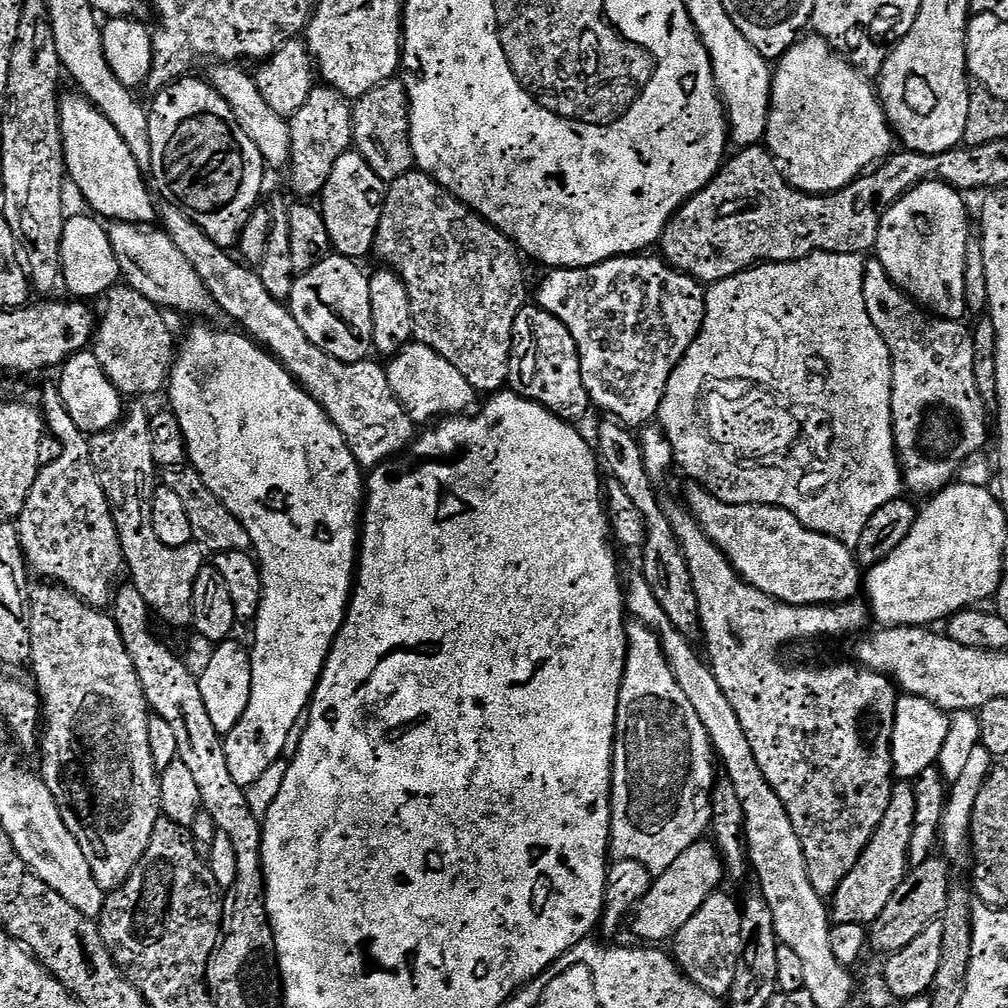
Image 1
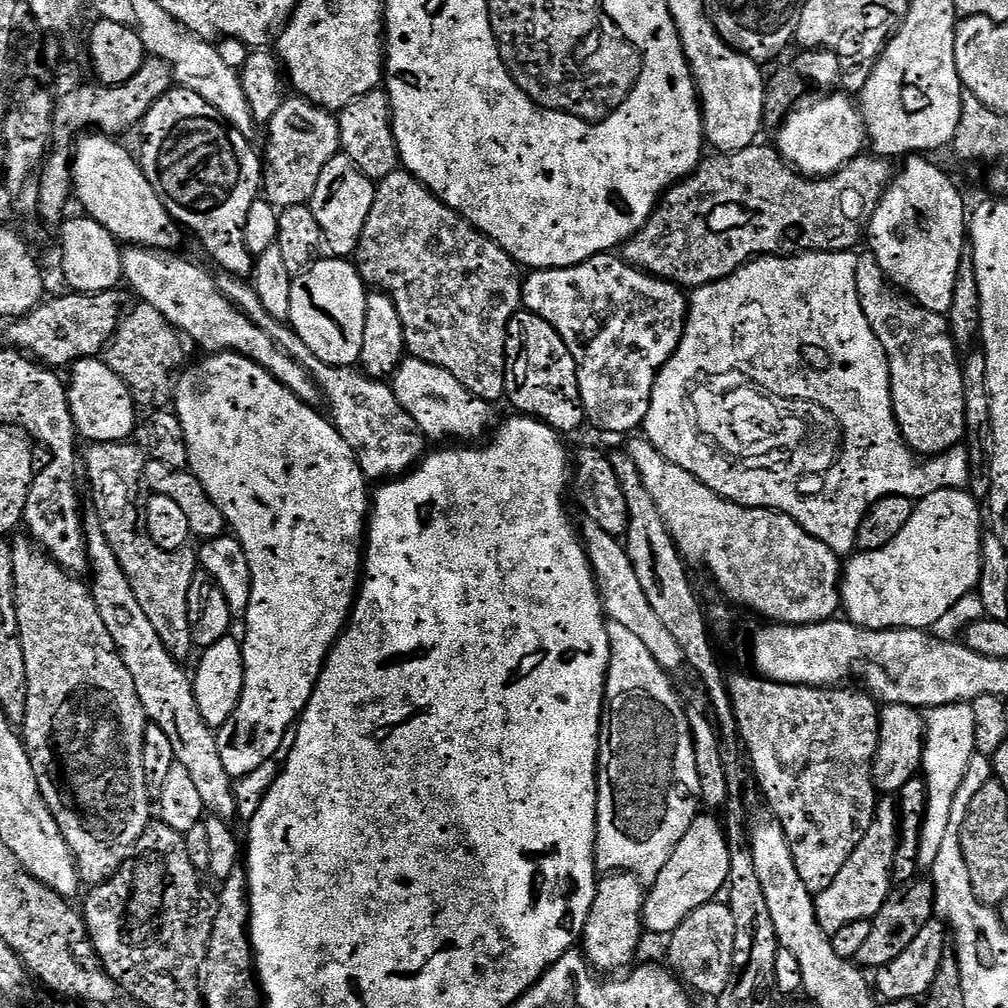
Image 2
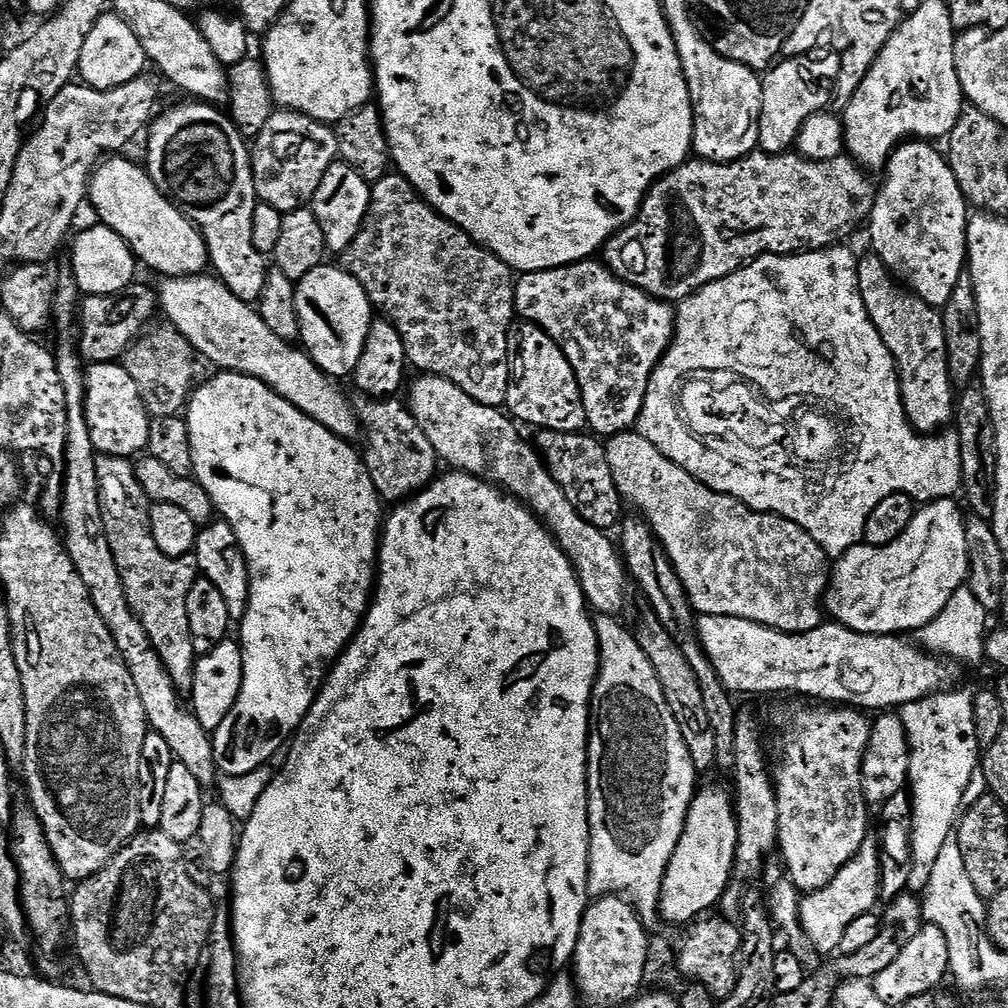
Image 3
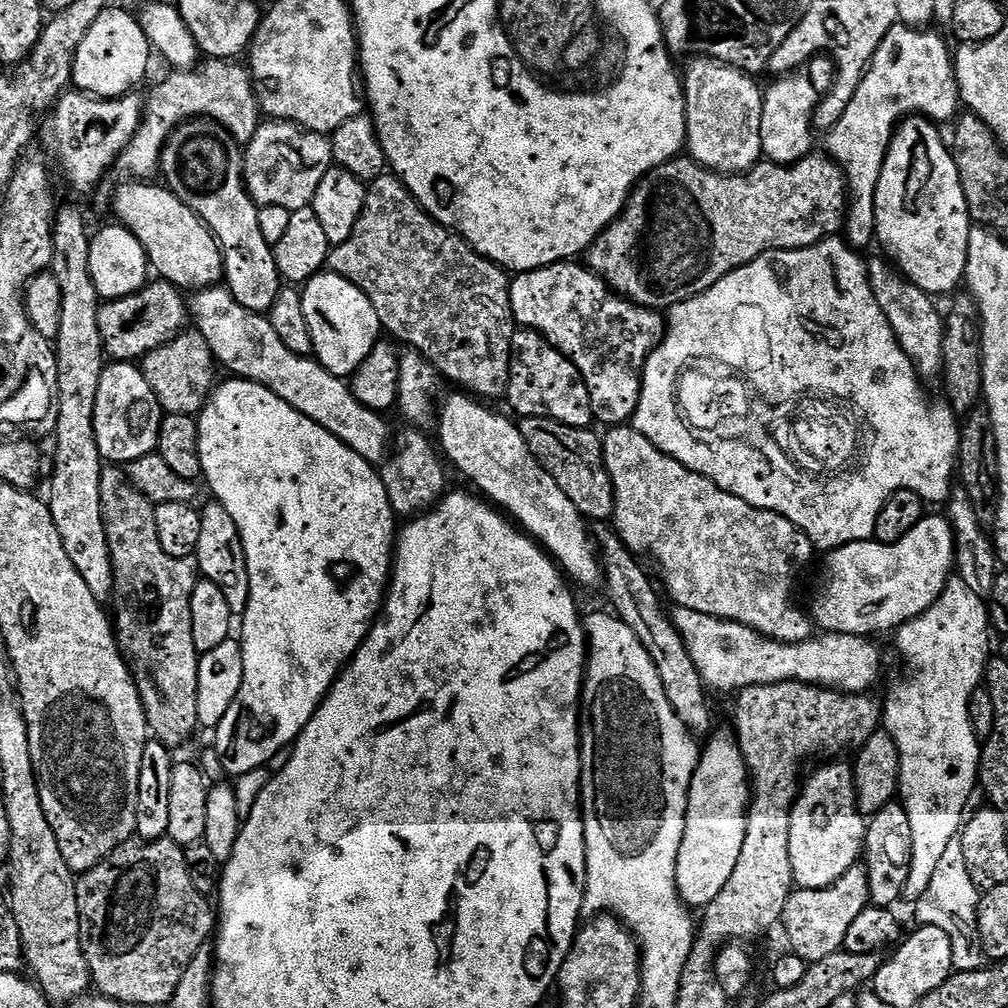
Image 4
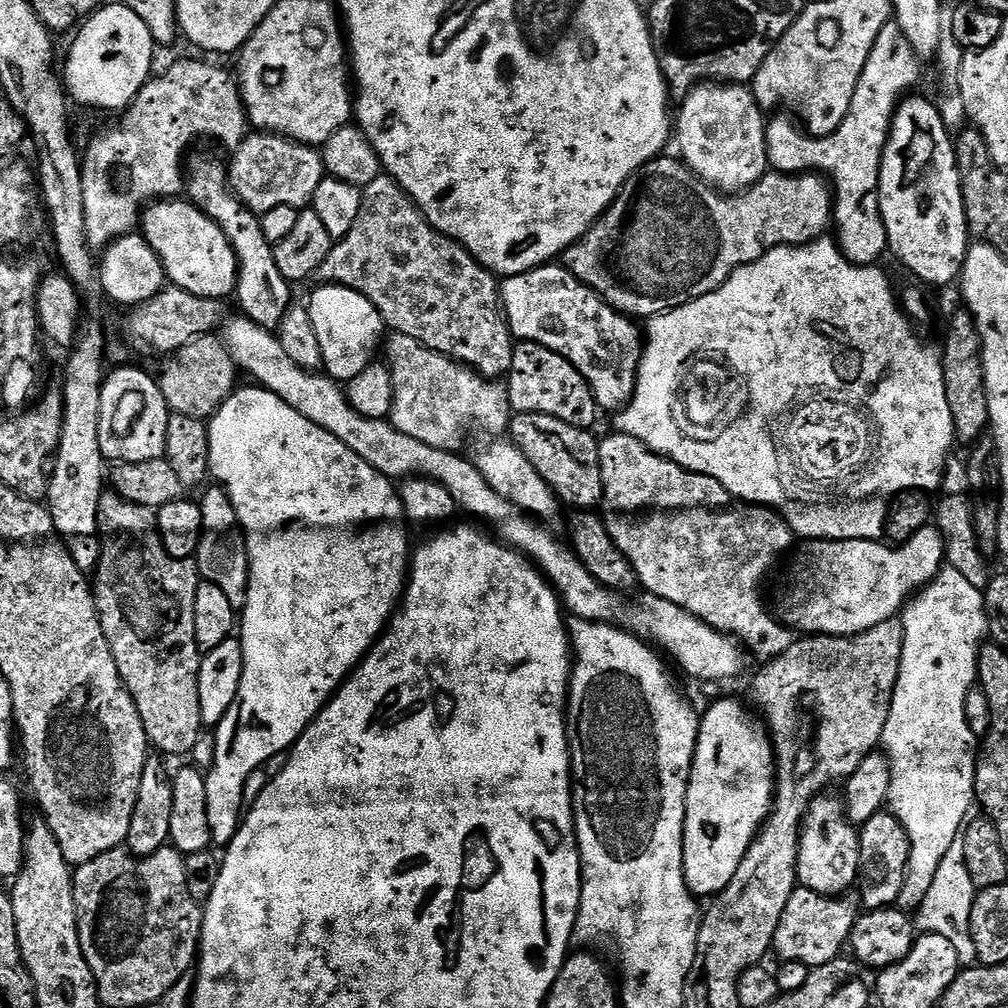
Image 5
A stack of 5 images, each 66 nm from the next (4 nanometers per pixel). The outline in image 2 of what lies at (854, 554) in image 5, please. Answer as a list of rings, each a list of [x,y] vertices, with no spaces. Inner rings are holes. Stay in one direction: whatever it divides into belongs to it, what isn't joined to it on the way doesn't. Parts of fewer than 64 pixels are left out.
[[[938,490],[913,507],[910,522],[894,542],[882,550],[857,551],[842,568],[842,608],[848,611],[847,619],[860,628],[879,632],[890,628],[928,630],[954,602],[973,595],[980,583],[982,539],[976,504],[977,497],[971,491]]]

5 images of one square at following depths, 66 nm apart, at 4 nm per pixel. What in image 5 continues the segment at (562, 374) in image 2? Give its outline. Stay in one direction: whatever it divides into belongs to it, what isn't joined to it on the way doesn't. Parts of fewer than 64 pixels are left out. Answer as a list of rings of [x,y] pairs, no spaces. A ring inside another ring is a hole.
[[[520,342],[513,347],[506,387],[513,413],[546,414],[570,426],[595,429],[598,409],[592,387],[586,382],[586,378],[582,378],[582,374],[578,374],[569,360],[546,346]]]

